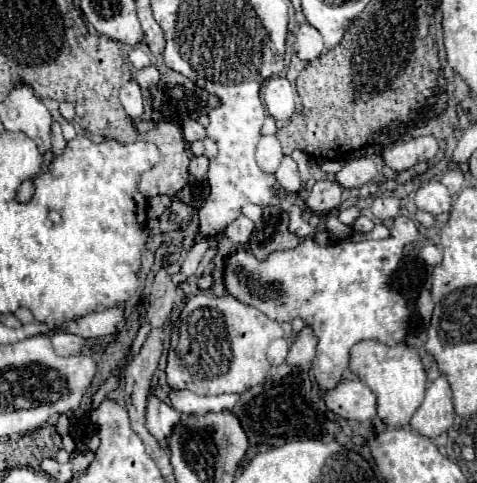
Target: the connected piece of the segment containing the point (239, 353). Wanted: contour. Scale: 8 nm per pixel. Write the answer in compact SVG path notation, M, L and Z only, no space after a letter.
M198 291L172 327L172 345L166 365L168 385L174 391L188 389L196 395L244 393L266 377L270 369L266 349L282 335L282 327L256 307L244 305L232 295L216 297Z

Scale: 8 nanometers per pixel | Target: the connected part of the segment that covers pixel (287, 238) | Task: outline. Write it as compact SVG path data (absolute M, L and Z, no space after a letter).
M268 207L264 209L264 217L256 223L248 247L256 259L264 261L270 253L292 249L298 243L300 237L288 231L288 213L276 207Z

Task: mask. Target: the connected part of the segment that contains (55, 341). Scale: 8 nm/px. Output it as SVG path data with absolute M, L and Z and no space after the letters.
M56 333L50 337L52 345L54 345L54 351L58 355L78 355L82 351L82 347L86 345L84 339L80 339L78 335L72 335L72 333Z

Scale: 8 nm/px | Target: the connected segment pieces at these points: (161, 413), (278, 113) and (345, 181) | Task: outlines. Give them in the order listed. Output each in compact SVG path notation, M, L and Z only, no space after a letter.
M148 395L146 427L158 439L158 443L166 445L166 439L168 439L168 435L172 433L172 429L178 421L180 421L178 411L174 411L170 405L160 401L156 395Z
M282 75L270 77L264 83L262 101L276 121L288 121L296 111L296 89Z
M360 157L346 161L344 167L336 173L336 183L340 183L344 189L358 189L372 181L378 175L376 163L370 157Z

